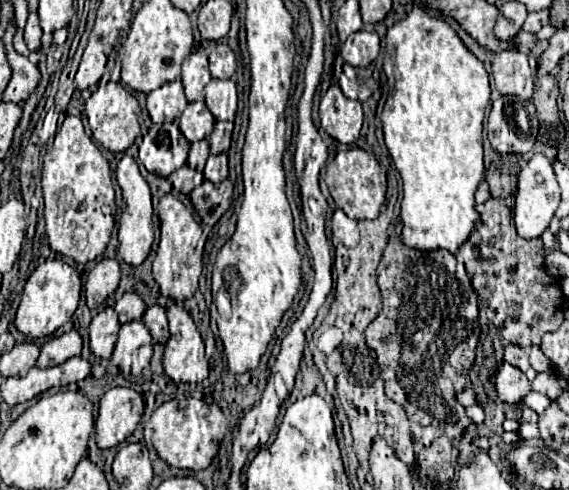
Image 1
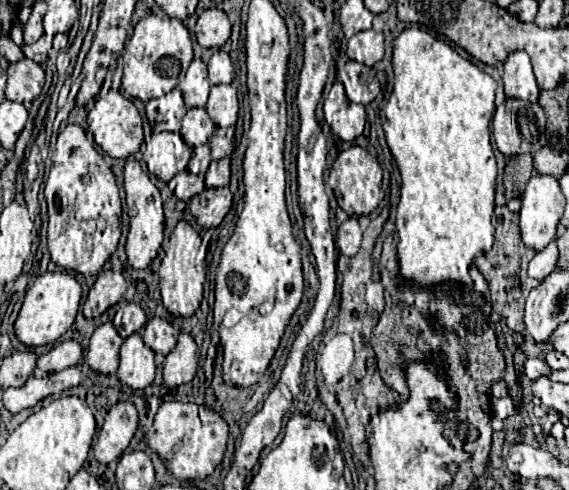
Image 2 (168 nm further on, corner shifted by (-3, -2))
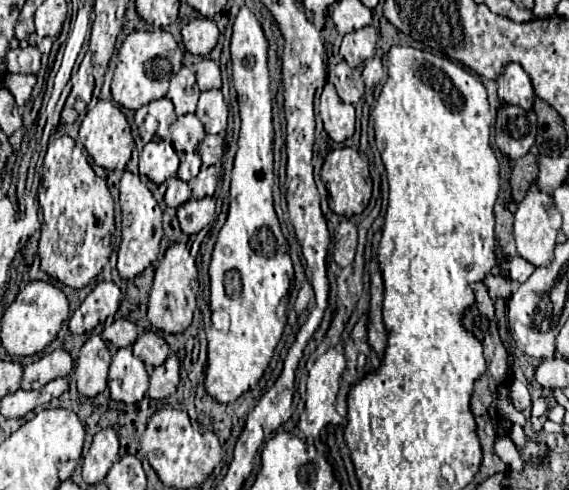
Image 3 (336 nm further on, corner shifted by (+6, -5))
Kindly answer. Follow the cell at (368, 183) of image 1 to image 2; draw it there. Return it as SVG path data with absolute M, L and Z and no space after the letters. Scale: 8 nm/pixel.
M352 146L344 150L336 162L330 168L328 184L334 190L334 196L338 200L338 206L348 214L348 216L362 216L370 214L372 210L378 208L378 204L383 200L385 193L382 190L383 172L378 164L378 160L364 148Z

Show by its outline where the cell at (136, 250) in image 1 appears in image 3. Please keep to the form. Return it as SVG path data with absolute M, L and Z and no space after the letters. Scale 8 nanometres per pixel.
M125 171L121 177L121 211L123 211L123 223L121 223L121 245L119 245L119 261L117 261L117 271L121 279L133 279L149 267L159 253L159 243L163 237L163 227L161 227L161 207L153 199L151 191L141 183L139 175L133 175L131 171Z

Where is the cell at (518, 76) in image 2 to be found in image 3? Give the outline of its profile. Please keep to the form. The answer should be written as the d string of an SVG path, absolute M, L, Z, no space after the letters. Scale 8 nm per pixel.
M509 63L505 67L505 73L497 79L499 85L499 99L509 105L519 105L525 111L531 111L535 101L535 91L531 85L531 79L523 71L519 63Z

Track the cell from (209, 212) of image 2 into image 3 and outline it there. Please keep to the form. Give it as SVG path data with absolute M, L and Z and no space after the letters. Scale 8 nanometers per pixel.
M203 197L203 199L189 199L177 209L177 219L183 229L183 233L193 235L199 233L215 215L215 199Z

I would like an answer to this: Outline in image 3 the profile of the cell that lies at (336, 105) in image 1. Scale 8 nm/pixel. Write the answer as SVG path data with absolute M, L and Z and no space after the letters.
M327 83L321 93L321 105L319 113L325 125L325 131L329 137L337 143L353 137L355 131L355 109L351 103L343 103L333 87L333 83Z

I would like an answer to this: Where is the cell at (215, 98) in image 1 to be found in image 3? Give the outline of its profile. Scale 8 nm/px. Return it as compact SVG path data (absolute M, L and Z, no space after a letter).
M219 89L205 91L197 103L197 119L205 125L207 133L221 133L227 127L227 103Z

